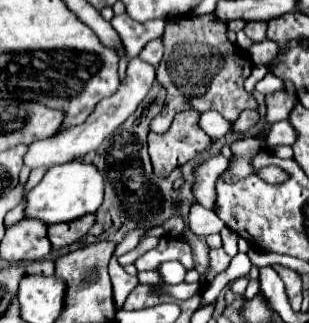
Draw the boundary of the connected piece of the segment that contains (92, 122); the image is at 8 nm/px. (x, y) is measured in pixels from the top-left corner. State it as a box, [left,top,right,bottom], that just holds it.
[24,59,156,169]

